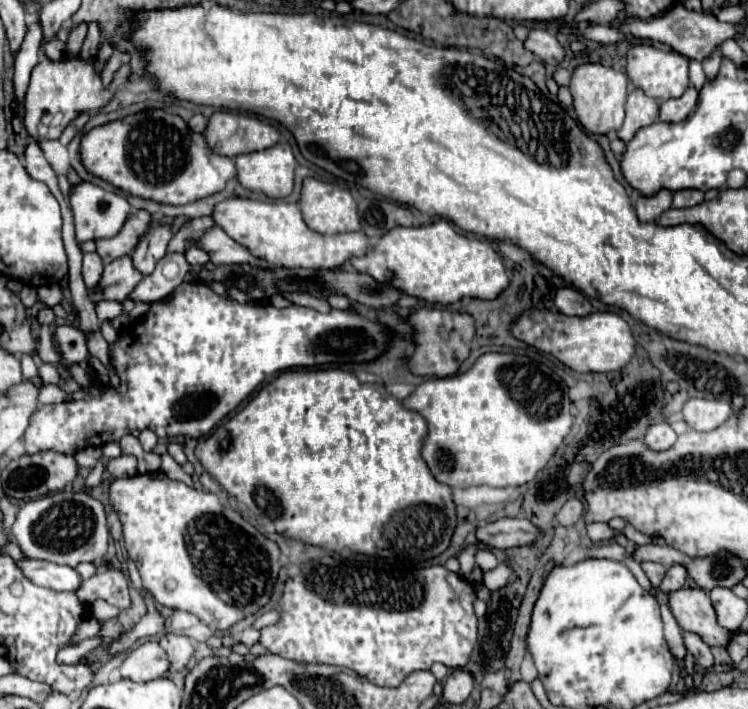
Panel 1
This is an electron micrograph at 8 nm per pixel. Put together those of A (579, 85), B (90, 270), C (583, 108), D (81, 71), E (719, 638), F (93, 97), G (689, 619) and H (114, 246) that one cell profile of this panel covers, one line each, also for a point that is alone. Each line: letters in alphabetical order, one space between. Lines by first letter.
A C
B
D F
E G
H

